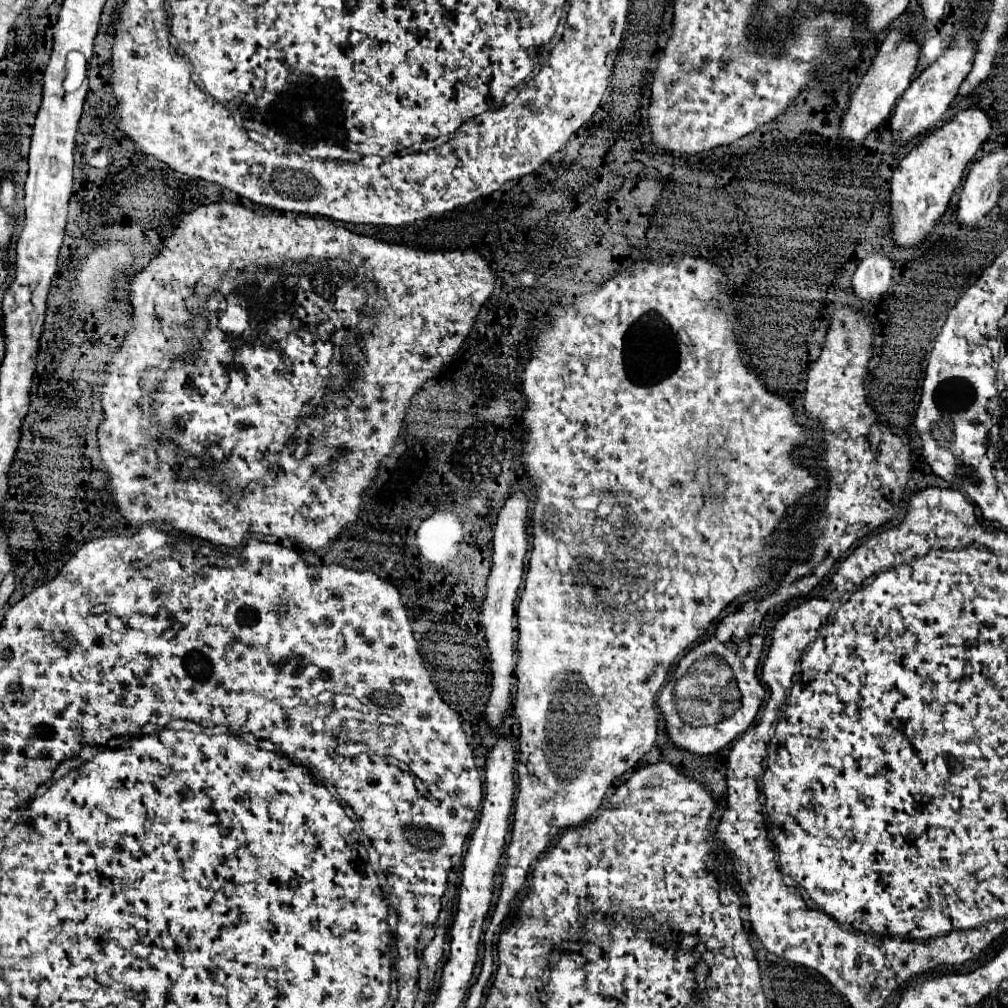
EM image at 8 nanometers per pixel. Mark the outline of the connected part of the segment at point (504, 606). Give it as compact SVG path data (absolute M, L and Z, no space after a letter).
M514 492L504 508L498 514L496 532L494 532L494 556L492 556L492 570L488 578L488 592L486 600L482 604L480 612L480 624L486 630L486 642L490 648L490 666L494 672L492 680L492 694L486 706L488 724L502 726L502 718L506 716L508 708L508 696L516 682L514 678L514 630L516 630L516 612L514 612L514 600L518 594L518 588L522 584L522 572L524 572L524 556L528 550L528 534L526 534L526 520L528 520L528 498L524 492Z

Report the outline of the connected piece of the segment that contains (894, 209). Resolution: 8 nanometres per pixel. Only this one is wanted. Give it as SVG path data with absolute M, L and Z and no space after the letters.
M968 108L950 118L948 124L932 130L894 170L890 184L890 240L902 248L912 250L920 246L930 230L938 224L950 206L954 190L960 186L968 162L974 158L982 142L990 134L990 120L980 108Z

